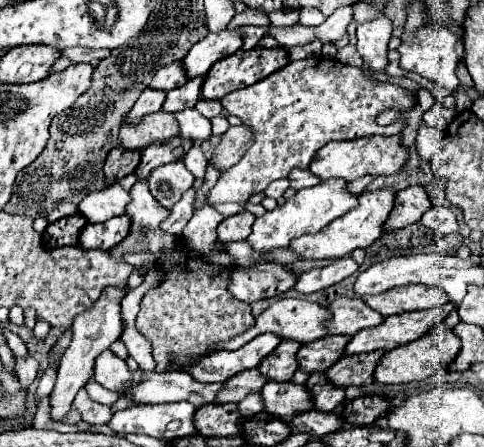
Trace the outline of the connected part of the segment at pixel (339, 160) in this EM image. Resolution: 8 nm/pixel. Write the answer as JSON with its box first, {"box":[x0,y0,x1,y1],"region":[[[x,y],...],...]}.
{"box":[308,135,408,181],"region":[[[374,135],[374,137],[356,139],[356,141],[330,141],[330,143],[326,143],[316,153],[316,157],[312,159],[308,169],[316,177],[320,177],[322,181],[332,179],[332,177],[354,181],[354,179],[364,177],[364,175],[392,175],[392,173],[398,173],[402,169],[402,165],[406,163],[406,159],[408,159],[408,149],[400,143],[400,135],[394,135],[394,137]]]}

